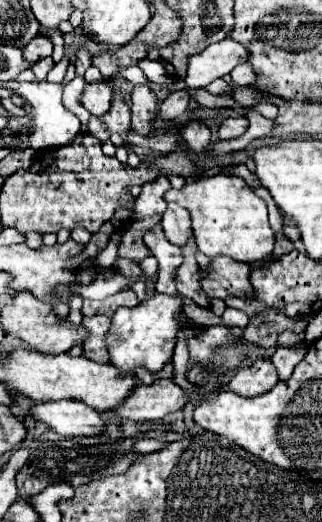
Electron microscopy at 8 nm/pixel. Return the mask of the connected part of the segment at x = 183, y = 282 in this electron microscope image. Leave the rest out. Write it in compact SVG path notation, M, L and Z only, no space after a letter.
M191 236L187 240L187 244L181 246L183 264L175 270L173 278L175 278L177 290L183 296L191 298L199 306L209 306L209 298L205 296L205 292L199 286L199 266L197 266L197 260L195 260L195 252L197 252L197 246L195 246L195 238Z

